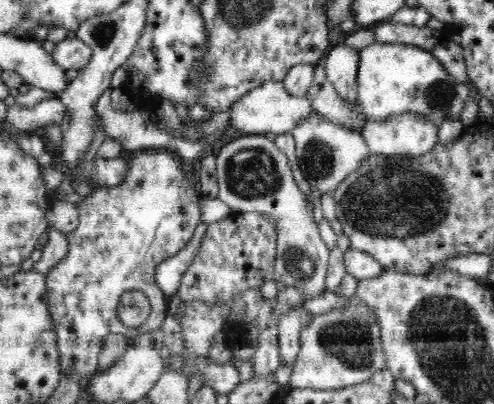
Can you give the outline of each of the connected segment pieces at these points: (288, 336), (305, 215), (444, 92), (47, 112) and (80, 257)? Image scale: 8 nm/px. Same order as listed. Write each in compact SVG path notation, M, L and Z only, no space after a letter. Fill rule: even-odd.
M303 307L291 309L279 320L276 326L278 332L278 351L280 351L281 366L292 366L300 348L300 330L304 325L305 312Z
M243 134L238 139L233 139L220 149L215 158L219 186L218 198L232 208L235 214L258 211L258 213L268 215L278 229L273 280L282 282L286 287L299 288L303 292L305 300L322 296L327 290L325 278L330 250L320 237L318 225L314 221L312 206L307 204L307 196L299 189L295 181L289 158L276 146L274 141L270 141L262 134Z
M378 43L360 50L358 104L368 121L416 115L440 126L447 118L460 120L470 88L454 79L431 52L413 45Z
M57 98L42 100L30 108L13 105L9 107L4 123L20 131L39 131L45 125L59 124L66 114L66 105Z
M153 148L148 151L139 152L135 158L132 158L128 162L128 174L124 176L124 182L122 184L118 184L118 186L95 186L94 190L88 194L84 198L81 203L76 204L76 209L78 209L78 224L76 228L74 228L74 232L70 232L71 234L66 235L68 238L68 254L66 254L66 258L64 260L60 260L48 274L46 274L46 286L48 289L47 292L47 301L49 306L49 313L51 319L54 323L54 328L57 336L57 347L60 355L60 364L61 364L61 374L66 376L66 374L75 374L78 380L88 380L92 378L92 376L96 375L100 370L98 368L98 357L103 345L103 340L112 334L123 334L124 336L135 339L138 336L146 334L159 326L162 326L163 320L168 315L168 304L170 302L170 296L164 294L164 291L160 290L158 285L156 285L156 280L154 279L154 272L156 272L156 266L162 262L162 260L166 260L166 258L170 258L170 256L174 256L174 254L178 254L180 250L186 248L189 244L189 241L193 238L193 234L195 228L199 226L200 223L200 208L198 203L198 193L196 193L196 189L191 186L188 182L188 179L185 177L183 173L182 160L178 157L176 152L168 152L165 148ZM128 290L140 290L143 292L150 301L150 314L146 319L144 324L140 324L140 326L136 328L128 328L120 319L118 318L118 304L120 304L120 298L124 292L128 292Z

